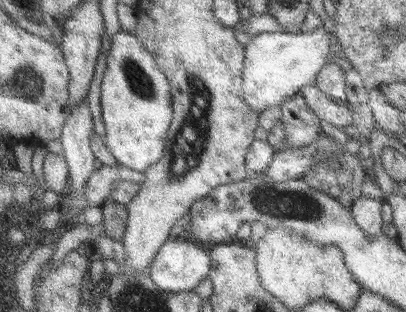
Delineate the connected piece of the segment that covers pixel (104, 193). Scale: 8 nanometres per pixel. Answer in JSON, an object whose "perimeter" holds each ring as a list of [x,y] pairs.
{"perimeter":[[[102,164],[99,169],[96,169],[90,175],[90,179],[86,183],[86,189],[84,189],[86,202],[92,207],[104,205],[104,202],[110,198],[110,193],[114,189],[114,185],[118,181],[126,180],[142,185],[144,180],[146,180],[146,174],[134,171],[122,164],[115,167]]]}

